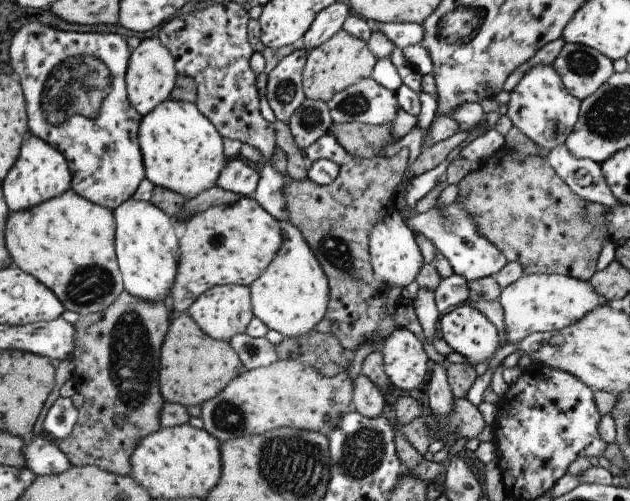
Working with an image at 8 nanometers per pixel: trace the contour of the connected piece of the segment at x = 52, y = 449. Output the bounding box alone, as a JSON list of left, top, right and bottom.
[22,434,71,476]

